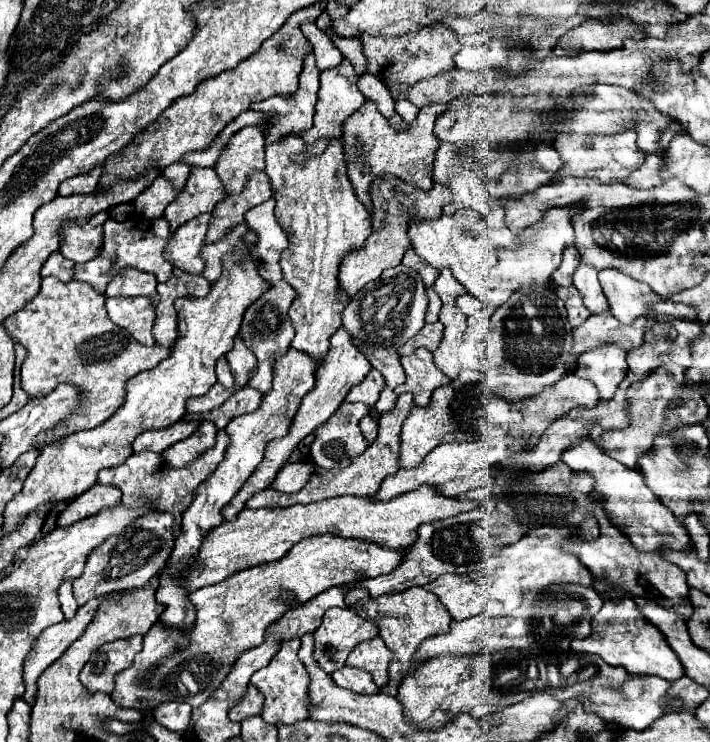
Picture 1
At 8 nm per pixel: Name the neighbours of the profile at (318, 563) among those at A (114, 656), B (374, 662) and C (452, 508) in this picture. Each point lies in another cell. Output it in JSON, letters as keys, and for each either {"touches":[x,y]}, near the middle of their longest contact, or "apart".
{"A":{"touches":[128,666]},"B":"apart","C":{"touches":[291,549]}}

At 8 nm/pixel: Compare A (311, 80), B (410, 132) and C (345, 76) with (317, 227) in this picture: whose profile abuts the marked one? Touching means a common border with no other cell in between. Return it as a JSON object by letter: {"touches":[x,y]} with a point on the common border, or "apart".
{"A":{"touches":[283,135]},"B":{"touches":[353,188]},"C":{"touches":[322,141]}}

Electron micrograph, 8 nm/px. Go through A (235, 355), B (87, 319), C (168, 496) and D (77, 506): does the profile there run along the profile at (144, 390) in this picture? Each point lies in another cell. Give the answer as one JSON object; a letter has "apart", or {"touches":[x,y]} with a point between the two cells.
{"A":{"touches":[233,345]},"B":{"touches":[125,395]},"C":{"touches":[113,466]},"D":{"touches":[86,490]}}

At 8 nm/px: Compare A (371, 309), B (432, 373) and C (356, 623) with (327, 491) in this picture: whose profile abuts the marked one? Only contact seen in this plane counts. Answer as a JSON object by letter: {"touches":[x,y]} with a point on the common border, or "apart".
{"A":{"touches":[392,408]},"B":{"touches":[411,394]},"C":"apart"}

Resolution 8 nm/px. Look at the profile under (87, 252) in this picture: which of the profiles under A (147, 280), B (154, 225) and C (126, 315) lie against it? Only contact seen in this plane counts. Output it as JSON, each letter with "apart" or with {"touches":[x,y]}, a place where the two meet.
{"A":"apart","B":{"touches":[100,246]},"C":"apart"}

